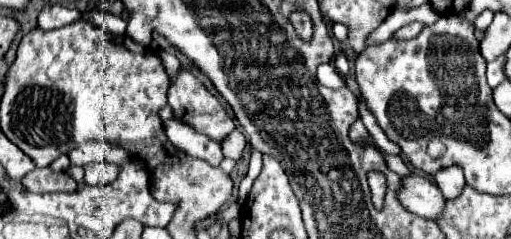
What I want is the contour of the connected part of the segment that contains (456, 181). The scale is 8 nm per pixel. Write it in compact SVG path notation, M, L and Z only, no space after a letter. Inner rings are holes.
M458 165L440 169L440 171L434 175L434 179L436 179L436 185L440 187L440 191L442 191L442 195L444 195L446 199L458 197L458 191L462 191L462 187L466 185L462 167L458 167Z

